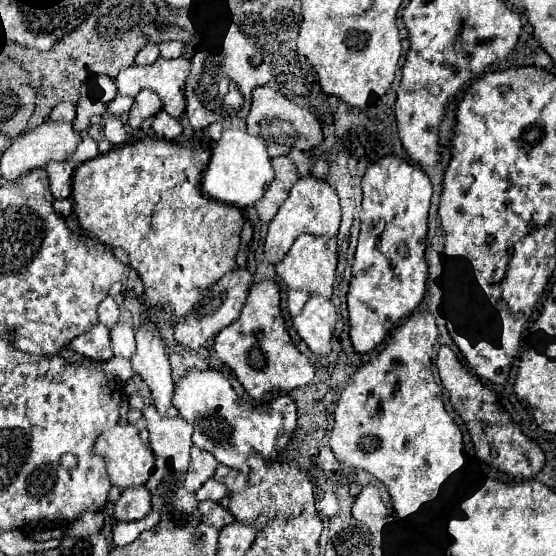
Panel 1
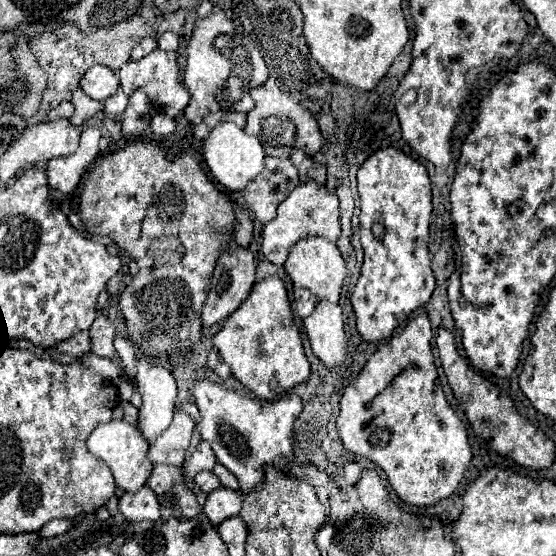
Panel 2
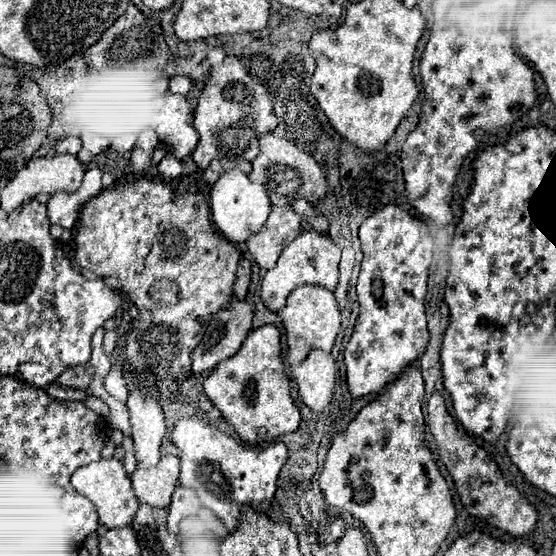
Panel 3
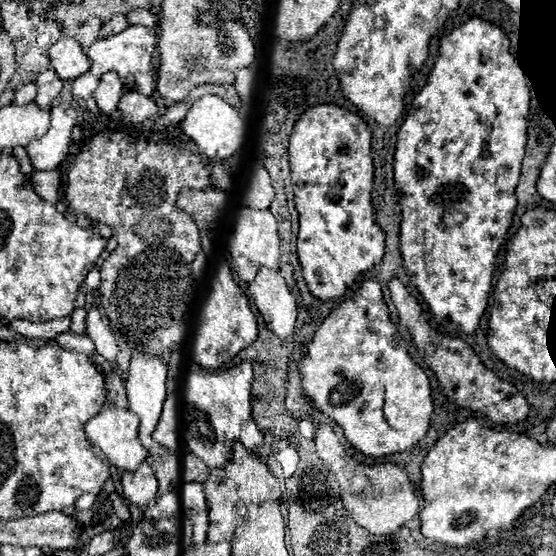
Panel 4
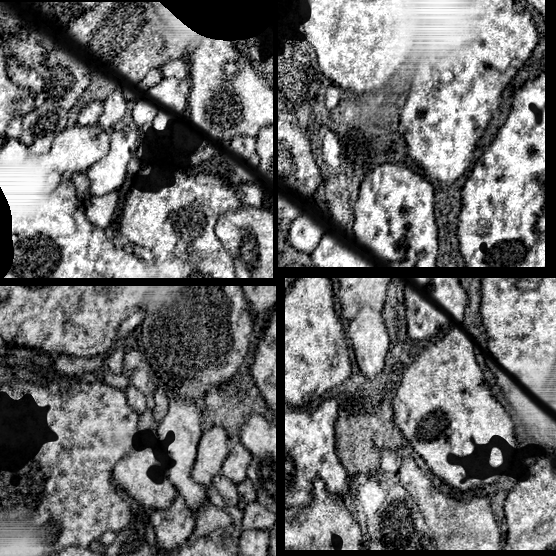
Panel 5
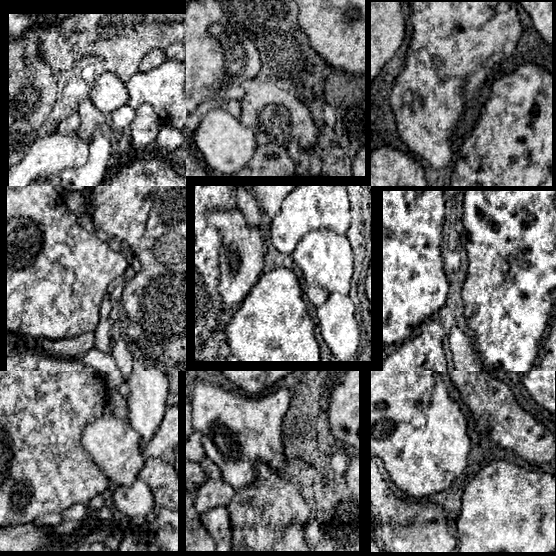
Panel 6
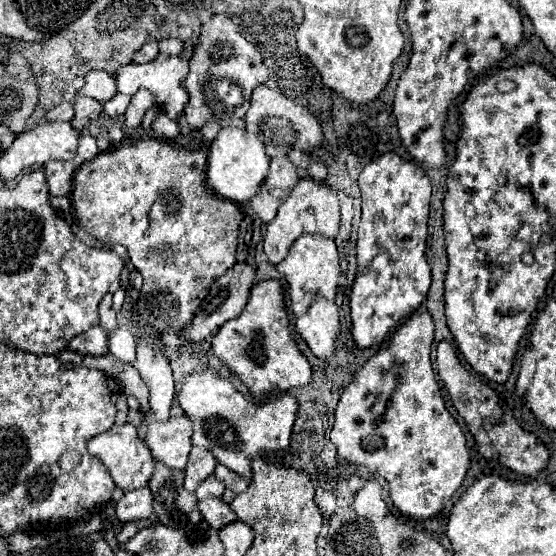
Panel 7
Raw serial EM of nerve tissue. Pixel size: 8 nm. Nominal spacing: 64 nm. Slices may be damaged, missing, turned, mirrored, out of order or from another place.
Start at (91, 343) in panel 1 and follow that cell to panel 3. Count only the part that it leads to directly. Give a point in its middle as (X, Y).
(73, 379)

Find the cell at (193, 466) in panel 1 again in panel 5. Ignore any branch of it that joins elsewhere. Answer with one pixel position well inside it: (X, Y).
(235, 467)

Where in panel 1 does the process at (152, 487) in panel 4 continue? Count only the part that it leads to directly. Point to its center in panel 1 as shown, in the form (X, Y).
(135, 503)

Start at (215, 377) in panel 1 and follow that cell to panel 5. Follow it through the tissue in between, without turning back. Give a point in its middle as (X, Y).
(297, 447)

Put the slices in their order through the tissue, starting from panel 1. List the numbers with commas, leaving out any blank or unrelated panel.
1, 7, 3, 2, 6, 4, 5

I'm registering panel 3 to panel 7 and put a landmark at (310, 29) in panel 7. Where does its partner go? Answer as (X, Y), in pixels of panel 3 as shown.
(322, 79)

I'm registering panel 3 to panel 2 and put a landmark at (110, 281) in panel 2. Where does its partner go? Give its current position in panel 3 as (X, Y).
(106, 318)

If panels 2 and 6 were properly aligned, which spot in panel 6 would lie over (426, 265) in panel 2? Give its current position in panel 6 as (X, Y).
(438, 270)

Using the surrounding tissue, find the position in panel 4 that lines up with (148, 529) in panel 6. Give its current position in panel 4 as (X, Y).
(152, 514)

